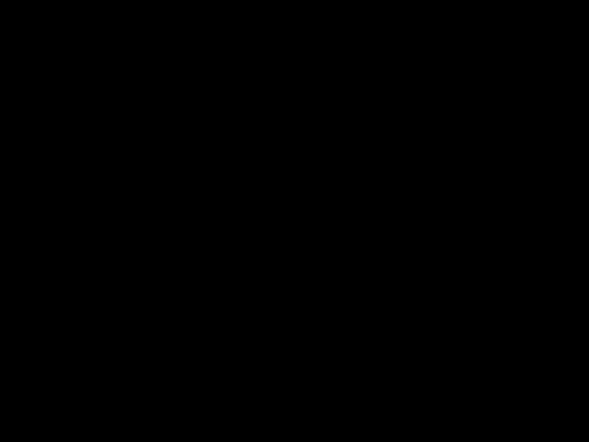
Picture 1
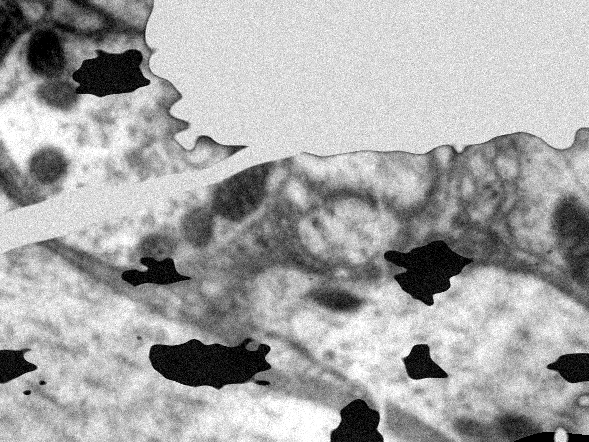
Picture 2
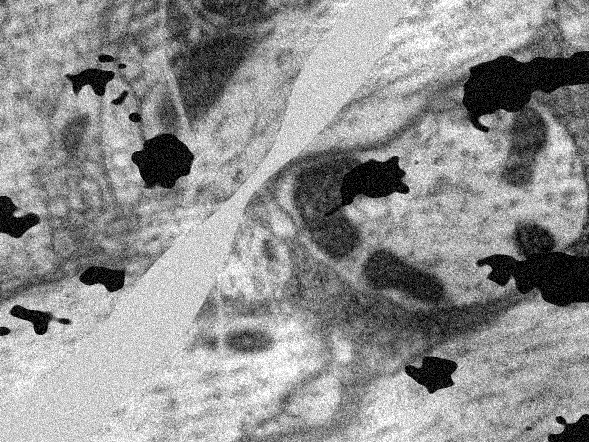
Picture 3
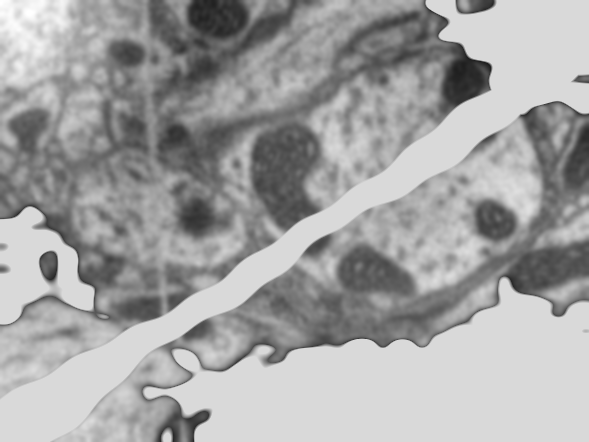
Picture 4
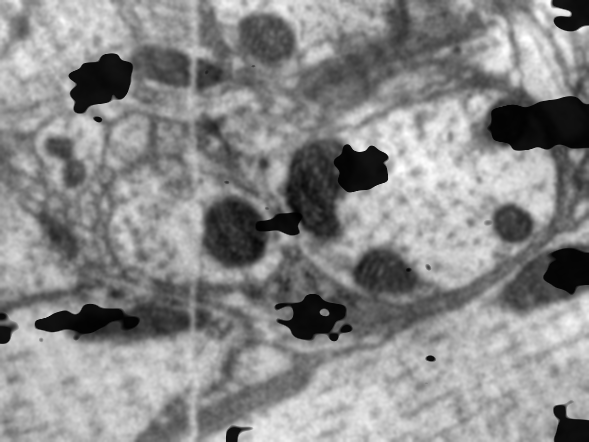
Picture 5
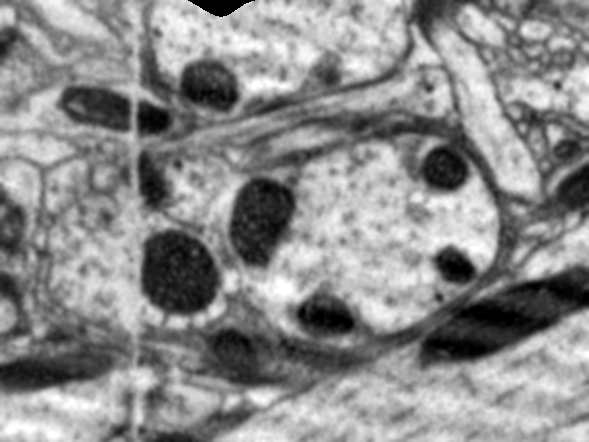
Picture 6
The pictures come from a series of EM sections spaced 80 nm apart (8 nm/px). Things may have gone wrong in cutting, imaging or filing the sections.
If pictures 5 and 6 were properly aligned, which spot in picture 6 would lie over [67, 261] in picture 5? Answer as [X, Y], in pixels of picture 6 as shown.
[9, 303]

